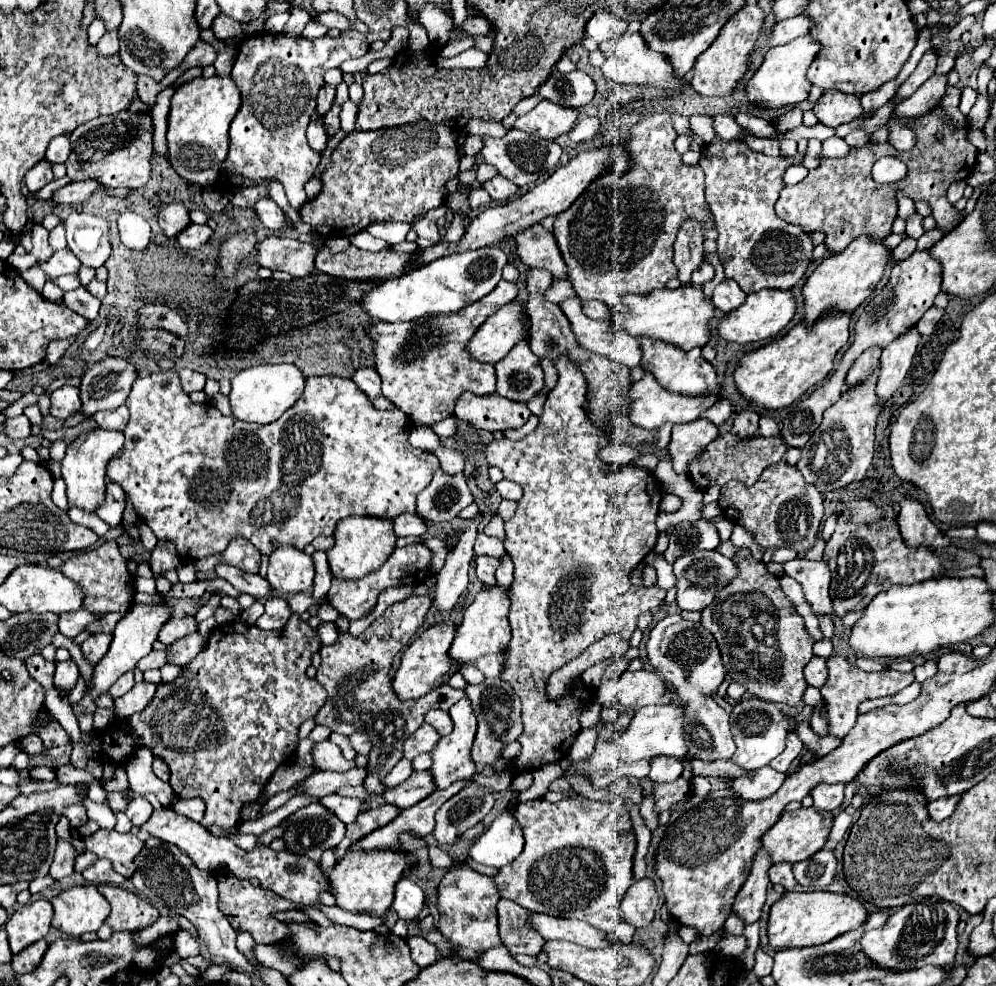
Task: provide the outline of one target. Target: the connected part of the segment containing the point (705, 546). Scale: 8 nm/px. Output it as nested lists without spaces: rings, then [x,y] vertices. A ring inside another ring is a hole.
[[[710,520],[682,522],[670,534],[670,544],[664,552],[664,560],[674,564],[676,558],[690,554],[690,550],[714,550],[720,544],[716,526]]]

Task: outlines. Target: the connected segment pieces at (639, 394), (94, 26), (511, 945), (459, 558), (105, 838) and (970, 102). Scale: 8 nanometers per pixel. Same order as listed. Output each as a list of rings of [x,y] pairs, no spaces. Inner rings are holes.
[[[646,372],[646,376],[640,382],[634,382],[630,388],[630,398],[632,398],[632,406],[630,406],[630,422],[634,426],[640,428],[660,428],[664,422],[672,422],[672,424],[684,424],[684,422],[692,422],[696,418],[700,418],[700,414],[704,410],[708,410],[714,404],[714,394],[706,394],[706,398],[686,398],[682,394],[674,394],[666,388],[662,388],[656,378]]]
[[[95,19],[95,23],[91,23],[91,27],[88,29],[88,40],[92,46],[96,45],[100,38],[105,34],[106,28],[103,21],[98,21],[100,19]]]
[[[504,898],[498,902],[496,910],[498,910],[500,938],[502,944],[508,948],[508,952],[538,956],[544,940],[530,926],[530,912]]]
[[[476,514],[468,522],[466,530],[458,536],[454,550],[448,554],[444,568],[436,574],[434,606],[438,608],[438,612],[450,612],[468,586],[468,566],[474,560],[472,546],[478,534],[480,518],[482,514]]]
[[[98,830],[96,848],[92,848],[98,858],[112,862],[114,870],[124,878],[132,878],[134,860],[140,854],[142,846],[134,846],[132,834],[118,834],[116,830]]]
[[[964,88],[964,90],[962,90],[962,98],[960,98],[960,106],[958,106],[964,116],[966,116],[968,110],[974,106],[974,102],[976,102],[976,92],[974,92],[972,88]]]

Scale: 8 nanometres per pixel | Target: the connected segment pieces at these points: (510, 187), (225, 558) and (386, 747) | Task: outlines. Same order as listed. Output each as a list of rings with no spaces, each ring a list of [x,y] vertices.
[[[498,176],[498,178],[488,180],[488,182],[484,184],[484,190],[492,196],[494,202],[506,202],[506,200],[510,200],[510,198],[516,196],[518,186],[516,186],[514,182],[510,182],[510,180]]]
[[[232,538],[228,548],[220,556],[210,556],[194,562],[196,570],[200,572],[210,572],[214,570],[216,564],[230,564],[230,566],[238,566],[244,572],[256,574],[260,568],[260,552],[246,538]]]
[[[410,596],[402,602],[392,604],[358,638],[354,638],[350,632],[340,632],[338,642],[320,648],[322,664],[318,668],[316,680],[326,688],[328,700],[320,708],[316,720],[318,724],[328,726],[330,730],[344,728],[344,726],[364,728],[364,732],[370,736],[372,752],[368,762],[368,778],[364,780],[364,788],[368,794],[382,796],[384,792],[384,786],[380,784],[382,778],[402,758],[404,740],[424,722],[424,714],[432,709],[449,711],[465,696],[463,689],[450,688],[448,684],[434,688],[430,694],[418,700],[400,700],[394,694],[392,680],[390,680],[390,668],[392,668],[394,656],[408,646],[416,630],[422,626],[428,608],[430,608],[428,596]]]

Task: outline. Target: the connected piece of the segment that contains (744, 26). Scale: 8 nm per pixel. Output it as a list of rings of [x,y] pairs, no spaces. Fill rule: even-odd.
[[[754,2],[746,4],[734,18],[726,22],[726,26],[720,30],[714,44],[702,52],[694,64],[692,70],[692,88],[702,96],[728,96],[736,90],[736,84],[742,80],[742,76],[748,72],[750,66],[750,54],[754,52],[754,42],[758,40],[764,26],[764,10]]]

